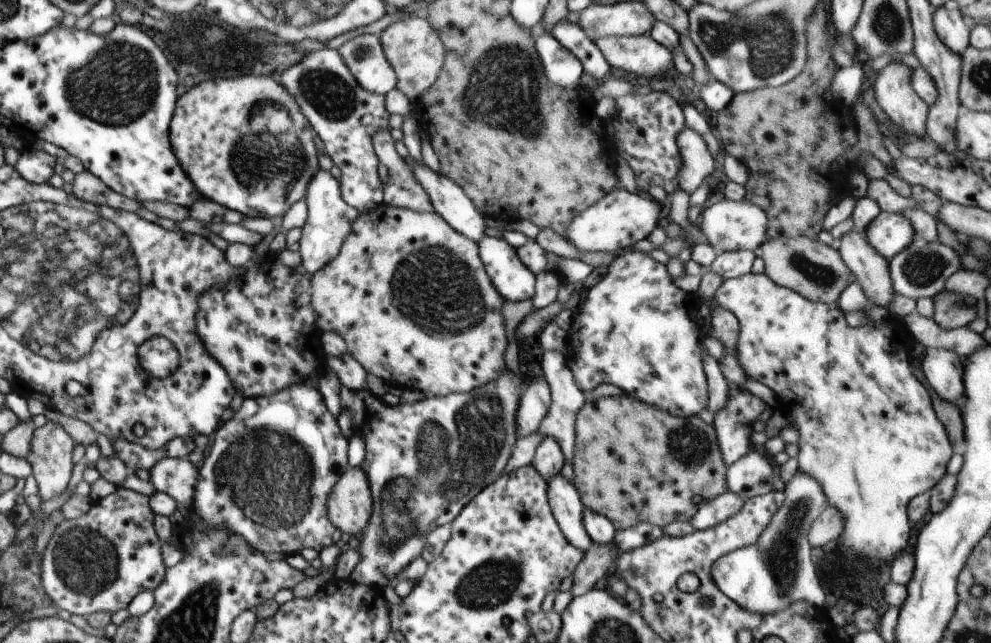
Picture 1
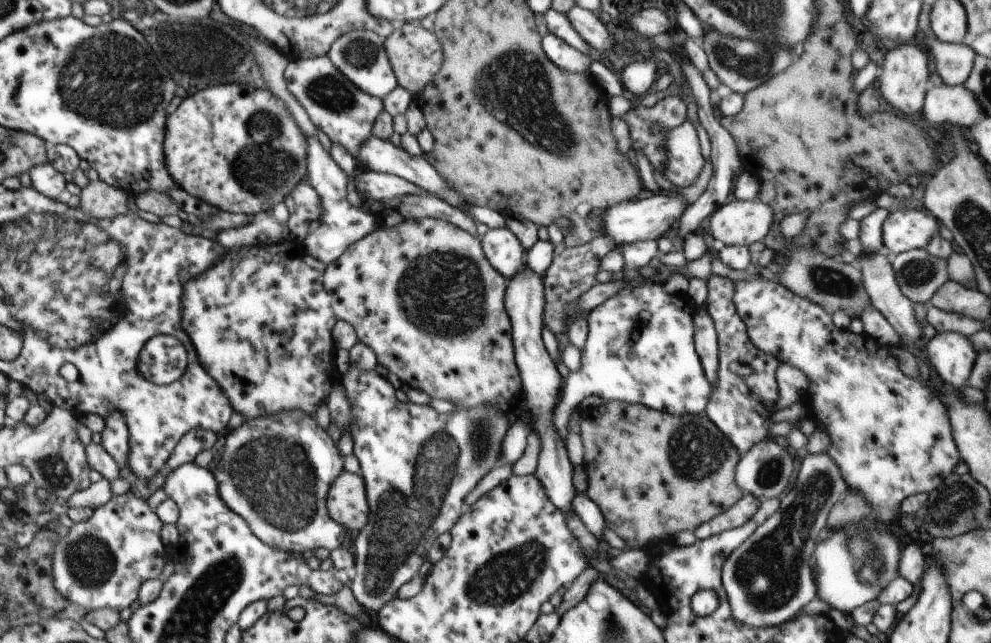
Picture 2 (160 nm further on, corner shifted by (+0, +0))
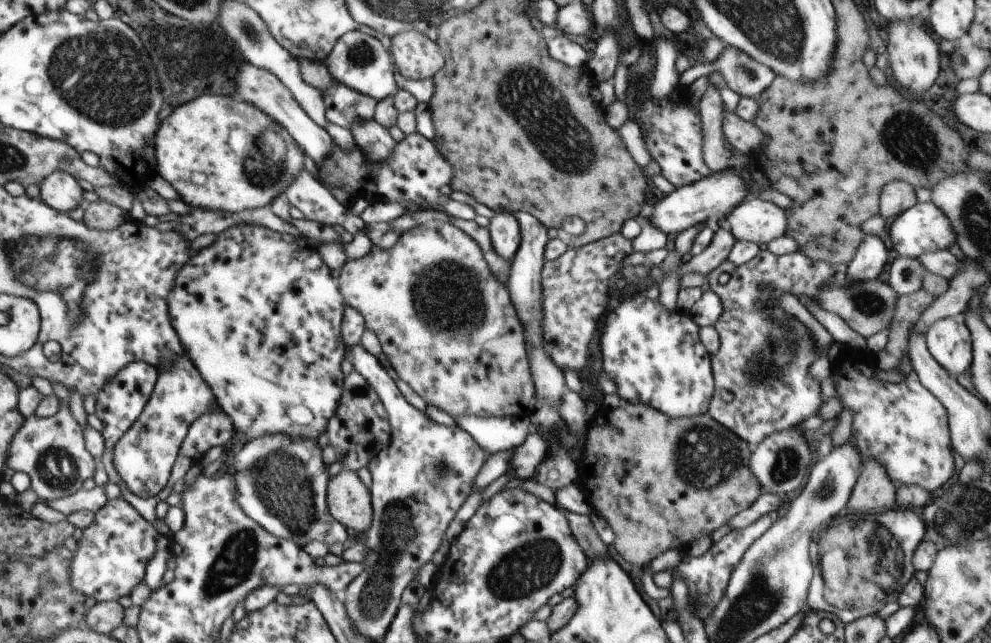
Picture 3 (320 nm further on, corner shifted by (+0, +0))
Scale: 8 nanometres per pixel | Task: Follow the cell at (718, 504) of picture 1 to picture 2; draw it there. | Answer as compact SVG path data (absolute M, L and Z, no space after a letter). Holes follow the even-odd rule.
M753 494L744 495L734 506L731 506L723 513L716 515L711 521L693 532L697 539L707 539L730 529L741 527L749 518L752 518L760 508L761 502Z

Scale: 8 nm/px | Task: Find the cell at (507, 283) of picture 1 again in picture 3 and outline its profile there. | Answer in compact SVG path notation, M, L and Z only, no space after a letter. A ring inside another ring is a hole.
M496 213L490 219L489 230L494 250L505 258L513 261L521 243L521 230L513 213Z

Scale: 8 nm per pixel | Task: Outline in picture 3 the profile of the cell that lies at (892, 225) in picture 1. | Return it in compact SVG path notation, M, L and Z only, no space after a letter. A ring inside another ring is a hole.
M932 201L917 202L912 208L889 222L887 230L890 232L889 246L893 254L914 259L920 258L924 253L946 250L950 244L956 243L956 233L951 220Z

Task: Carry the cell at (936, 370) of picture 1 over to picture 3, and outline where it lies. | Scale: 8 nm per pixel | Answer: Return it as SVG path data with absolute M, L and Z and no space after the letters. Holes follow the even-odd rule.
M946 317L934 321L925 336L930 354L950 374L968 375L973 361L971 330L964 319Z

